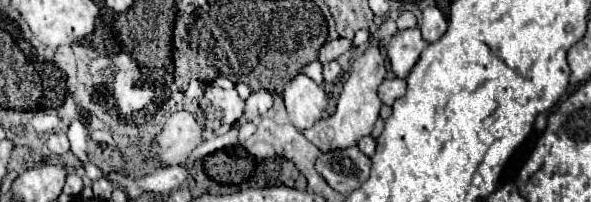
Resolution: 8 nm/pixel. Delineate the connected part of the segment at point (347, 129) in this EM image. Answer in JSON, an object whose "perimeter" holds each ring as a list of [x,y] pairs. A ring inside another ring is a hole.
{"perimeter":[[[386,17],[382,19],[382,23],[370,33],[370,41],[368,47],[364,49],[362,55],[358,55],[352,63],[352,71],[344,83],[342,95],[338,97],[338,107],[334,111],[334,115],[330,115],[328,119],[320,119],[318,123],[314,123],[310,129],[304,131],[304,137],[314,143],[320,151],[330,151],[330,149],[344,149],[350,145],[356,145],[356,141],[364,135],[368,135],[378,119],[380,113],[380,99],[378,99],[378,85],[384,81],[386,77],[386,45],[390,43],[390,39],[398,33],[398,25],[396,19]]]}

